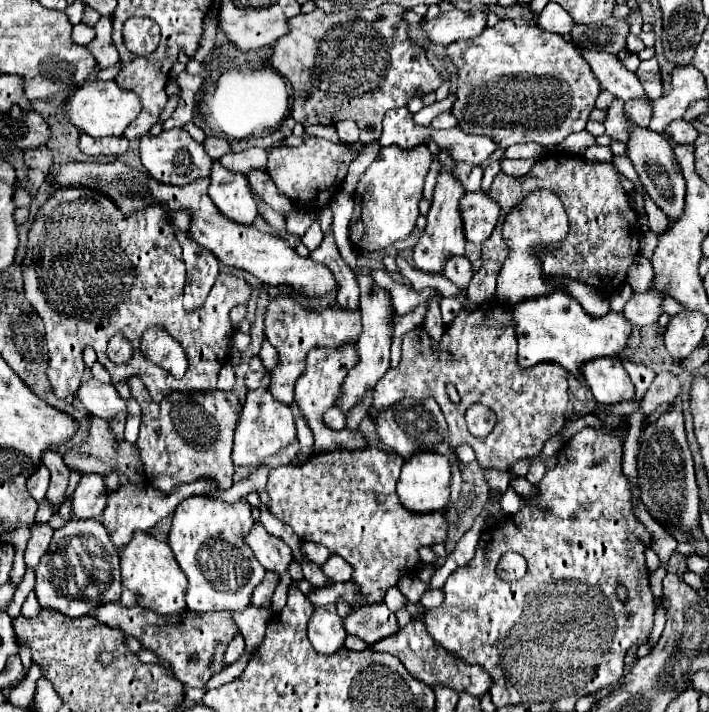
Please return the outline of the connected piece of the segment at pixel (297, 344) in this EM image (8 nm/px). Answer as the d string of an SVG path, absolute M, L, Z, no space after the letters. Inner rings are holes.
M281 295L271 299L265 313L265 337L279 353L279 365L271 369L271 383L269 393L281 401L291 403L293 401L293 385L297 377L303 373L303 363L307 351L315 347L343 347L349 345L351 339L359 339L361 335L361 311L349 311L341 309L337 303L327 309L305 309L299 305L291 295Z

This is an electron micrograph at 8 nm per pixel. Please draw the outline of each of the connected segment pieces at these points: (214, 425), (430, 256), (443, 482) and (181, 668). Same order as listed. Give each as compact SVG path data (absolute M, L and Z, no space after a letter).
M139 377L127 379L131 397L141 405L141 429L139 429L139 457L143 463L145 479L153 489L169 493L181 483L193 483L203 477L211 477L217 489L229 489L233 485L233 433L239 421L241 403L233 391L189 391L171 393L165 401L155 403L149 397Z
M439 153L437 159L443 165L443 169L439 173L435 195L433 195L433 205L427 215L427 227L425 227L419 243L413 247L415 267L425 273L441 273L445 269L447 259L465 253L465 237L461 233L461 215L457 213L457 201L465 195L465 189L451 175L451 167L455 161L449 161L449 157L445 157L445 153Z
M417 453L417 457L405 461L401 469L397 481L397 497L401 505L413 513L443 511L449 503L449 479L451 479L451 469L445 457L437 457L437 453Z
M109 603L101 605L97 609L95 617L99 621L105 621L105 625L113 625L121 629L125 635L131 635L139 639L143 649L153 651L165 667L171 669L173 677L179 679L185 687L203 687L215 673L223 669L221 659L229 645L229 641L239 633L237 623L233 621L229 611L179 611L171 615L157 615L145 607L123 607L121 603Z

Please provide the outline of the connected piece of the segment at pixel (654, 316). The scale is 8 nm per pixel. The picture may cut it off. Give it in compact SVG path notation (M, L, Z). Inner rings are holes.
M633 293L631 301L623 309L623 315L627 317L629 323L637 327L653 325L661 315L661 305L663 305L661 293Z

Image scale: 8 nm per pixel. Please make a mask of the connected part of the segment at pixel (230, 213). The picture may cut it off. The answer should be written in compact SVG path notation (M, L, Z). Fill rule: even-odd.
M213 159L209 197L217 209L231 221L241 225L251 225L257 217L257 205L251 197L247 177L225 169L217 159Z

